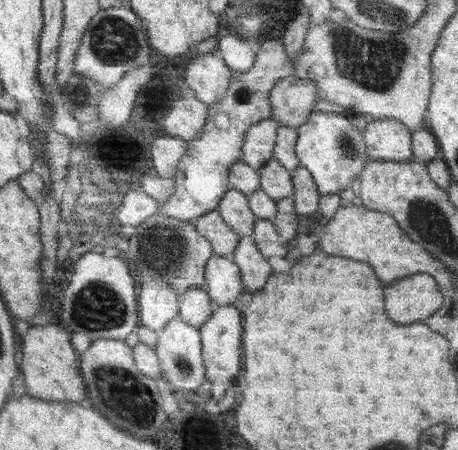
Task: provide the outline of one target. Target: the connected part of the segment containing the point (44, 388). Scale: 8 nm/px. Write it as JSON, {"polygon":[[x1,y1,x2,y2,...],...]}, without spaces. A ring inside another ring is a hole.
{"polygon":[[32,325,29,328,27,336,22,339,24,347,23,368,25,369,26,385,28,393,46,401,82,401,86,399,89,386,85,377,80,373,81,357,78,357,78,351,72,343,73,332,70,329,64,329,64,325,48,325,48,327]]}

